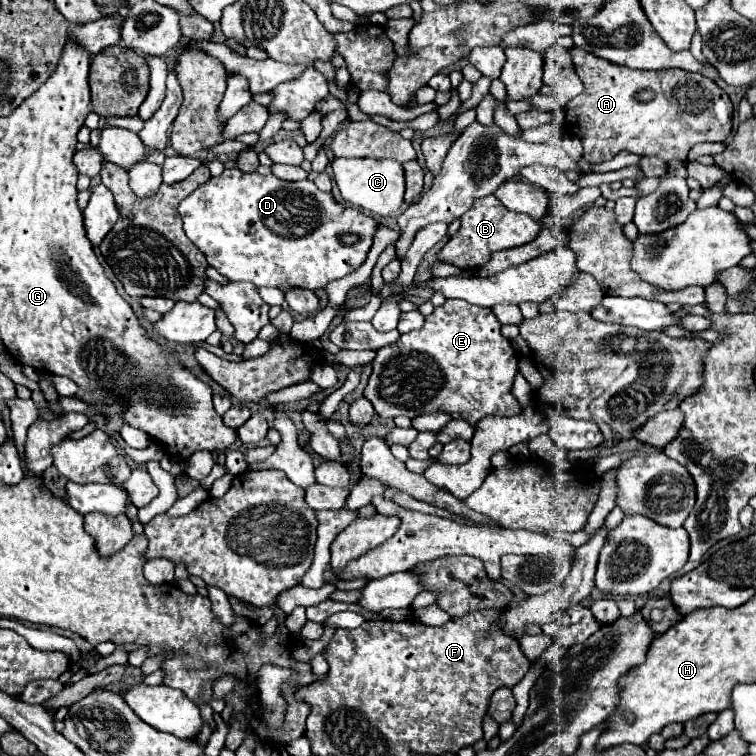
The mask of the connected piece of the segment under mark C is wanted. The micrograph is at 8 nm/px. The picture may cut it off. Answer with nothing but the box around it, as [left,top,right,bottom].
[334,159,404,215]

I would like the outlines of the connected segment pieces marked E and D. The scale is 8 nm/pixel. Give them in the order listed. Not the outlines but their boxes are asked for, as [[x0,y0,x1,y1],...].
[[364,299,520,425],[178,167,376,289]]

